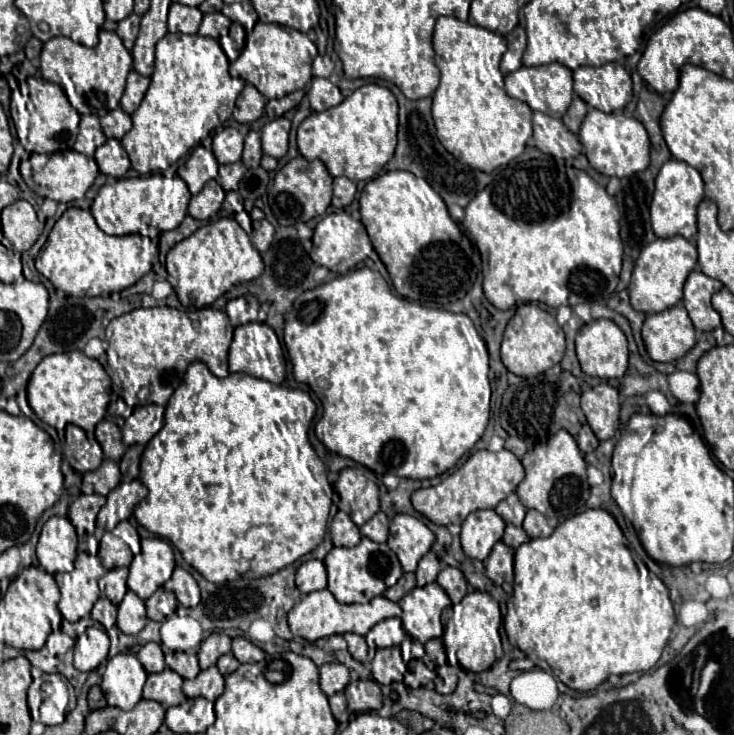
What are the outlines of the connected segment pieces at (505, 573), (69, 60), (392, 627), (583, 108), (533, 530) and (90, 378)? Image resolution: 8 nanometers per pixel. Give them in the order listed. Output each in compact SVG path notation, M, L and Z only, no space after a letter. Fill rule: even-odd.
M498 541L492 547L492 553L488 555L488 559L484 561L486 577L492 579L496 585L502 585L504 581L512 583L512 579L514 579L512 563L514 563L514 549L504 545L502 541Z
M100 31L100 41L94 49L86 49L68 37L52 37L48 43L44 43L40 55L42 77L50 83L60 85L80 115L92 113L102 117L108 111L116 109L120 105L126 75L130 73L130 69L132 55L124 47L120 37L112 31Z
M392 617L392 619L384 619L380 621L378 625L374 625L370 629L370 633L366 635L366 643L376 649L380 647L394 647L394 645L400 645L402 639L406 637L406 631L402 627L402 621Z
M574 95L574 99L572 99L572 105L568 107L568 111L566 111L566 115L562 117L562 121L564 121L564 125L572 131L572 133L578 133L578 129L580 129L580 123L582 123L582 119L584 119L584 115L586 115L586 111L588 111L588 105L578 97L578 95Z
M534 509L526 511L526 519L522 527L530 537L548 537L552 533L552 527L548 525L546 517Z
M66 351L48 355L38 363L27 385L27 399L38 419L54 427L60 437L65 436L65 428L70 423L82 427L92 437L96 423L104 419L110 394L113 394L111 387L108 373L96 359L86 357L82 351Z

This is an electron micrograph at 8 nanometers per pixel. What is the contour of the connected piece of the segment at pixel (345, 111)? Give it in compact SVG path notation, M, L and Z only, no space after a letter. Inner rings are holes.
M368 83L358 87L350 97L346 97L340 105L330 107L322 113L310 113L298 127L298 149L308 159L320 159L328 167L332 177L348 177L352 181L366 181L376 177L382 167L392 159L397 145L398 102L390 89L380 87L376 83Z

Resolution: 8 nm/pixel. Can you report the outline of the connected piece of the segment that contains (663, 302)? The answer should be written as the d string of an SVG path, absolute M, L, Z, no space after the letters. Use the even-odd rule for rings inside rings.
M682 235L670 237L670 239L656 239L650 245L646 245L636 259L632 279L628 285L630 293L630 305L636 311L642 313L660 313L664 309L674 307L682 299L682 287L690 271L694 271L698 261L696 245Z

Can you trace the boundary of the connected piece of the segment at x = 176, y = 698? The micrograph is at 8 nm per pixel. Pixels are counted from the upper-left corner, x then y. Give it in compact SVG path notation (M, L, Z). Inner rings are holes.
M164 669L162 673L148 675L148 681L144 685L144 699L152 699L162 703L164 707L178 705L186 699L182 693L182 677L174 673L172 669Z

